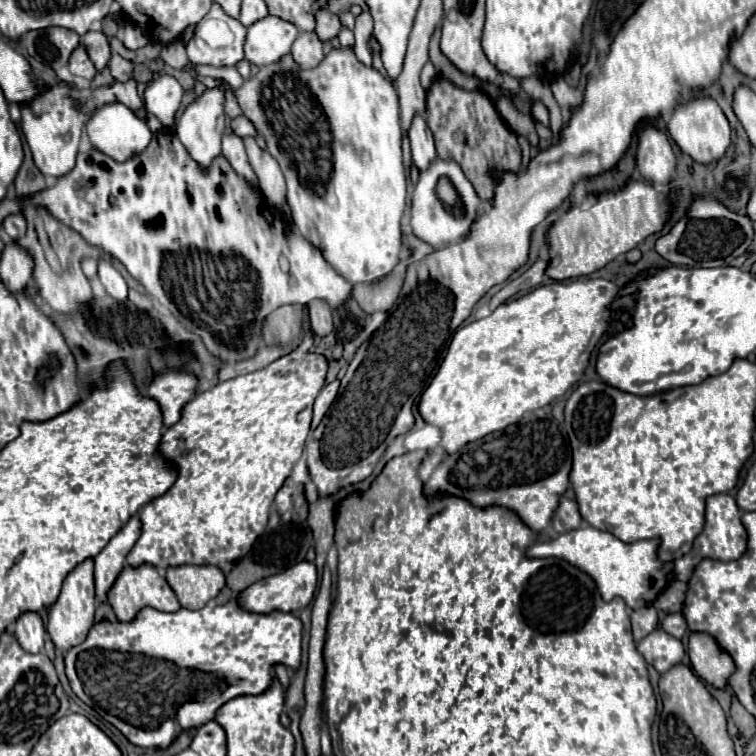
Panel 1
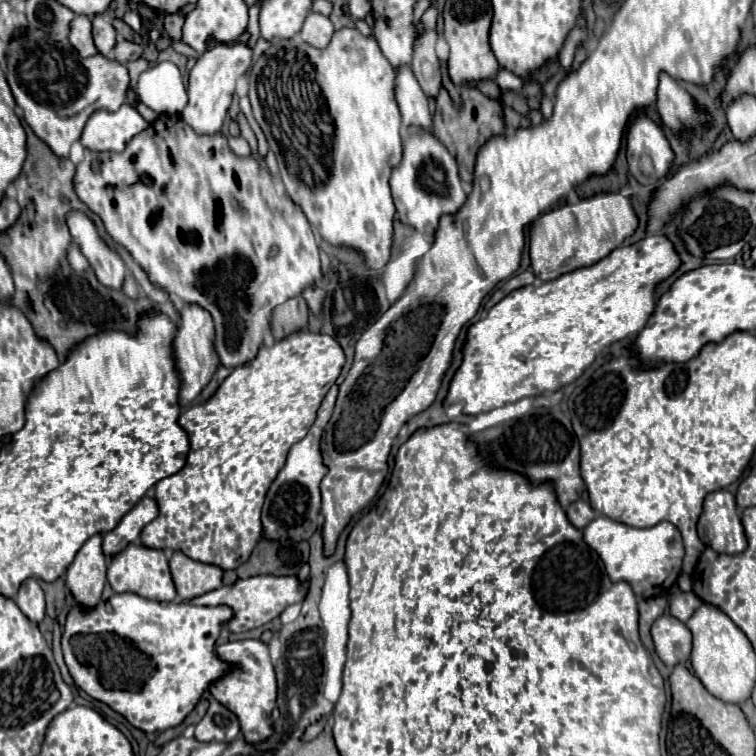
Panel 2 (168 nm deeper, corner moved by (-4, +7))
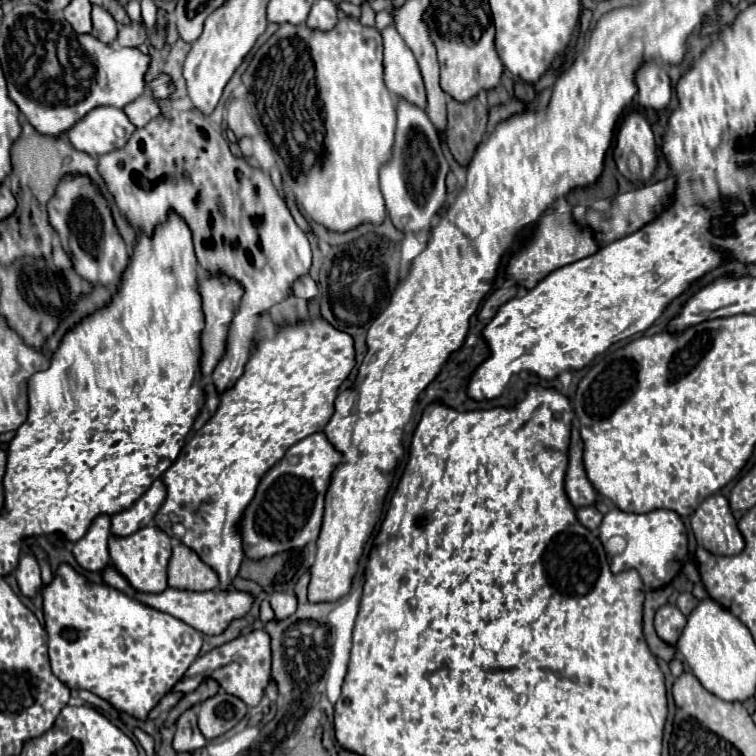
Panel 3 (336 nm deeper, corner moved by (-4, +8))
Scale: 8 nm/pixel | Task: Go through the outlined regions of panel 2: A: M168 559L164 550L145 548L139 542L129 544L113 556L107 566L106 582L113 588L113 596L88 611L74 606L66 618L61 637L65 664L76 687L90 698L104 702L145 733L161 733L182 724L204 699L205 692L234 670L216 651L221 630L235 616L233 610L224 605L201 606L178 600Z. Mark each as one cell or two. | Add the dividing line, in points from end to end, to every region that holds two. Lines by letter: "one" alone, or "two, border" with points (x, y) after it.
A: two, border (115, 593), (132, 591), (159, 601), (177, 600)

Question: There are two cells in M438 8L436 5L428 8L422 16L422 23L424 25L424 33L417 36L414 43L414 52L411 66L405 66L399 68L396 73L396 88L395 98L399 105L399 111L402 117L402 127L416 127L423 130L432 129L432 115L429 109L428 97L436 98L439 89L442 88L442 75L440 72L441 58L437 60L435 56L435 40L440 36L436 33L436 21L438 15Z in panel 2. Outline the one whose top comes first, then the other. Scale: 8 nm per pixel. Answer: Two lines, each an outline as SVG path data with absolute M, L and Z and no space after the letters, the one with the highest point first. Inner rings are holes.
M436 5L428 8L422 16L424 33L417 36L414 43L414 52L410 68L426 96L436 98L442 88L442 75L440 72L441 58L435 56L435 40L440 36L436 33L438 15Z
M410 66L399 68L396 73L395 98L402 117L402 127L416 127L423 130L432 129L432 115L428 96L415 78Z

